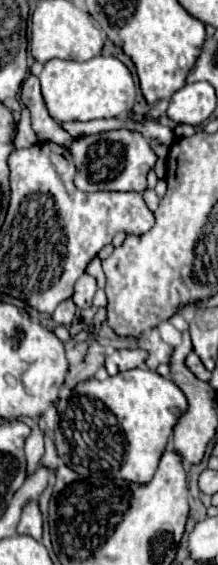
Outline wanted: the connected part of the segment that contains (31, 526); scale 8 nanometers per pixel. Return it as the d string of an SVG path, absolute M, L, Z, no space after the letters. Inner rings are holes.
M28 502L22 510L22 518L18 524L18 534L28 534L36 540L42 538L42 514L38 502Z

